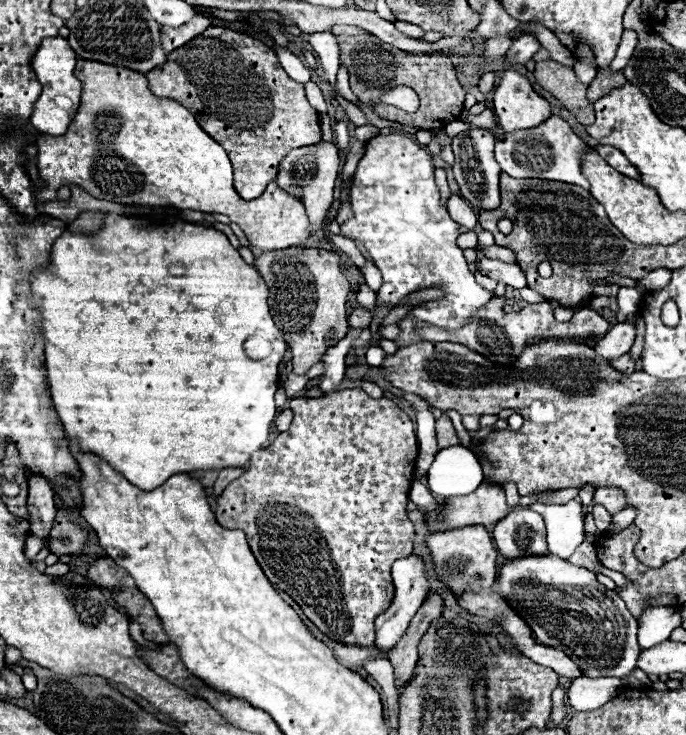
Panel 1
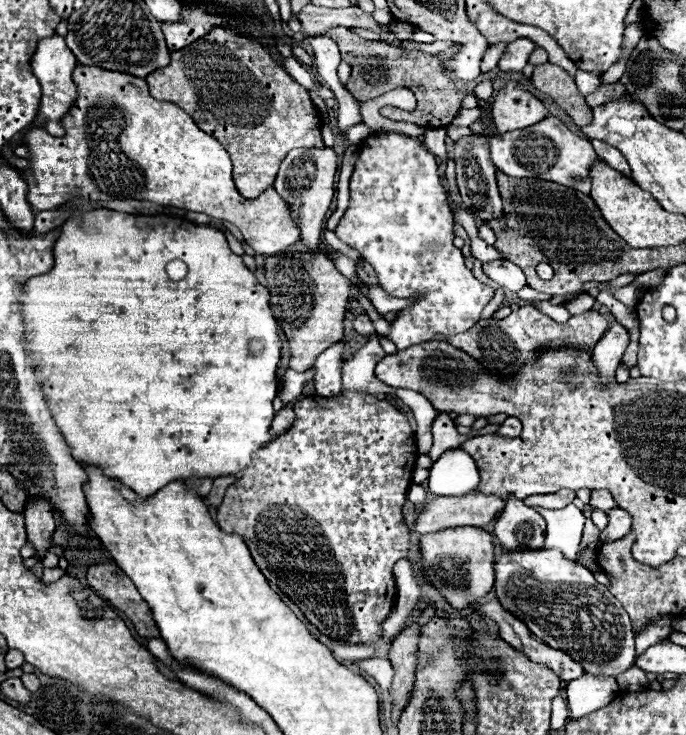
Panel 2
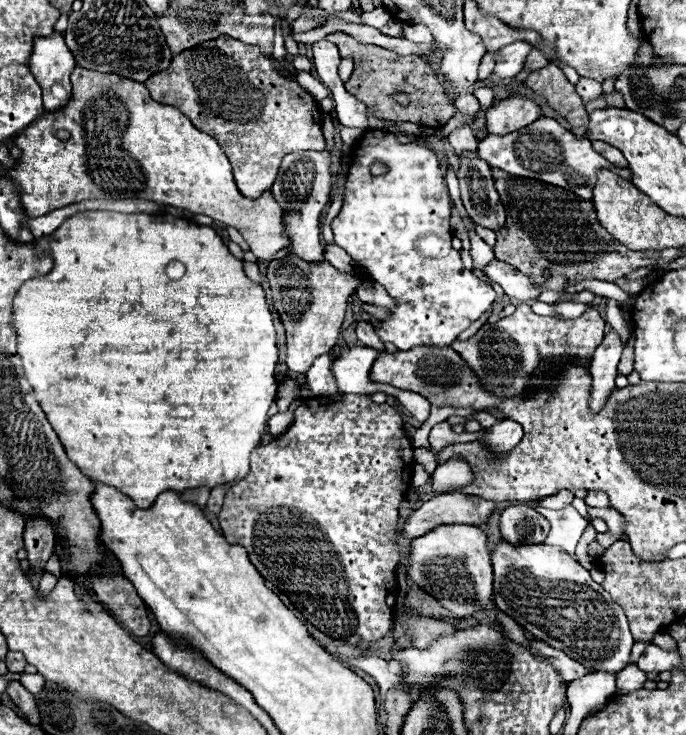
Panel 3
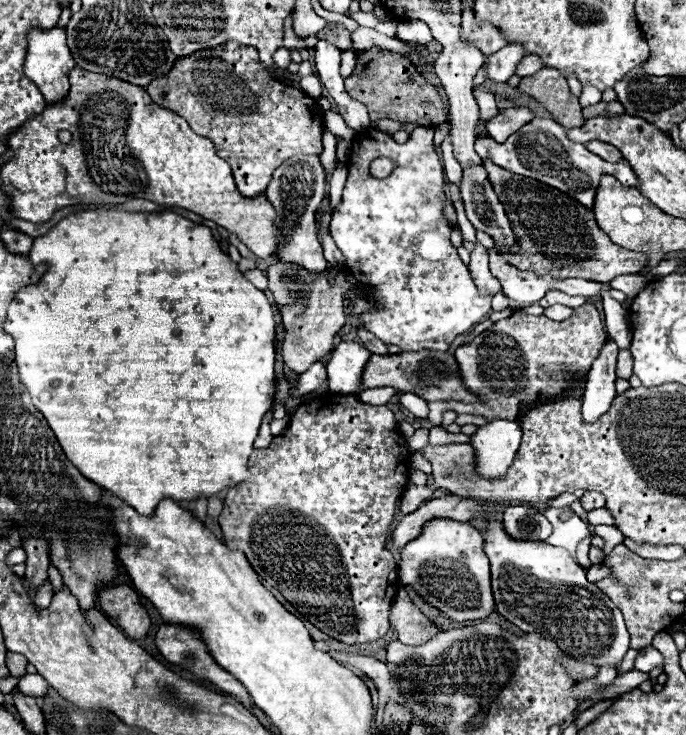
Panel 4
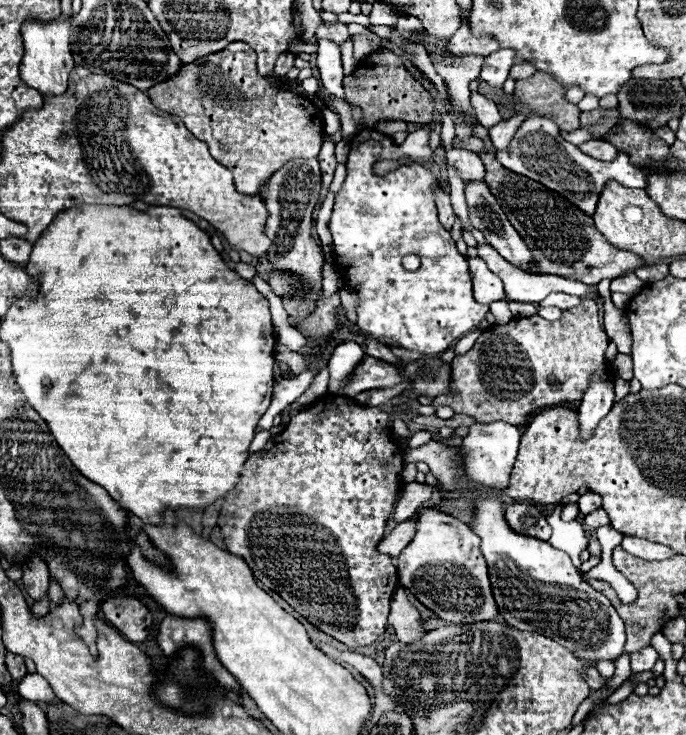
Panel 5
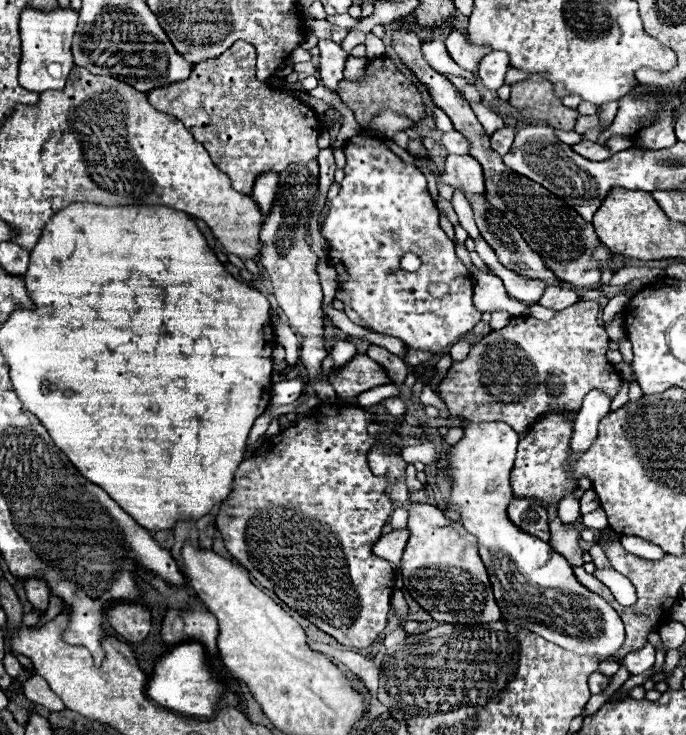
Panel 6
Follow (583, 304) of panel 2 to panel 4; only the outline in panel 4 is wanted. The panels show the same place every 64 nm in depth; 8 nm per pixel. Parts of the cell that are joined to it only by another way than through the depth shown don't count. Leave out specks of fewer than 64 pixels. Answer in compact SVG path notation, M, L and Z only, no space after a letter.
M550 306L550 308L546 308L546 316L552 318L552 320L568 320L572 314L574 314L574 310L568 308L568 306Z

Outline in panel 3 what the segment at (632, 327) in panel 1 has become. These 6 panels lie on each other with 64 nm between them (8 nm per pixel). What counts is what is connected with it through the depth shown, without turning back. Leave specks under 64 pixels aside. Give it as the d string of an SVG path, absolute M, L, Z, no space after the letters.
M610 330L602 344L596 348L592 360L590 360L590 374L592 374L592 398L590 398L590 408L598 410L606 402L606 396L614 390L614 378L616 378L616 368L620 362L624 350L624 342L620 340L616 330Z

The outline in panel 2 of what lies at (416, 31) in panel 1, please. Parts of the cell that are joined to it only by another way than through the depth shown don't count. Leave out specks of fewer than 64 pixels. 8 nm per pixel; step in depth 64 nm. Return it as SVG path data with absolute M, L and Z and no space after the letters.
M398 20L390 22L388 27L396 34L396 38L402 41L410 40L414 31L414 27L411 24Z

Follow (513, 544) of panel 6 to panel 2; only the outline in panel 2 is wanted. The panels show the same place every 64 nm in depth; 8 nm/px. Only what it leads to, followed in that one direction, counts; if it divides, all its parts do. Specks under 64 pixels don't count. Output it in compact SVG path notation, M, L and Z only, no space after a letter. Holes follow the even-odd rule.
M510 416L510 418L500 426L498 432L500 432L502 436L518 436L518 434L522 432L522 422L520 422L518 418ZM544 548L542 552L502 552L502 556L494 562L496 570L496 596L502 606L520 618L530 632L540 638L544 644L566 652L574 658L586 674L606 674L618 676L634 666L636 650L634 650L634 630L632 622L618 600L610 594L610 590L594 580L594 574L574 560L566 560L560 552ZM560 584L578 584L584 590L560 590Z

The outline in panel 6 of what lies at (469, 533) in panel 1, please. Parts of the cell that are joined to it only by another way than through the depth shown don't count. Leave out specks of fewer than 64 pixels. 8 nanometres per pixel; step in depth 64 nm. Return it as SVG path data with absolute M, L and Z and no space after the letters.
M432 504L406 506L410 512L410 540L400 560L400 574L410 596L438 622L482 624L498 622L500 608L492 594L486 568L478 554L478 540Z

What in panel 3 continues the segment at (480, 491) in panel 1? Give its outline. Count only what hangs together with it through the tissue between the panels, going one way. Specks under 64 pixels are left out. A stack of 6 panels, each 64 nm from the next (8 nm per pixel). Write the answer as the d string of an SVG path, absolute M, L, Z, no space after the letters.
M440 494L424 502L418 510L414 510L408 522L402 526L404 538L418 538L430 532L432 528L446 524L470 524L478 526L490 518L496 510L496 502L484 500L480 496L470 494Z

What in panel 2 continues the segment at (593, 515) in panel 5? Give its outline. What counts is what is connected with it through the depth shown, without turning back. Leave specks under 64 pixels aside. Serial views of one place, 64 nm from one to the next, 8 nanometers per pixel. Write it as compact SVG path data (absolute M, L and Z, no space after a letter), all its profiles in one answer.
M622 508L606 510L606 514L608 514L608 526L600 534L600 542L610 542L610 540L622 538L622 536L626 536L626 532L630 532L632 516L626 510L622 510Z

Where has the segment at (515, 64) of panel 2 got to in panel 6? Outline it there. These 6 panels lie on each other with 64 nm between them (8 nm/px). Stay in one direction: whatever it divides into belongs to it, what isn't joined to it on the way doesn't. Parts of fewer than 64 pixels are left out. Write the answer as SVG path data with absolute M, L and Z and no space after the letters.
M494 50L490 52L490 56L484 56L480 60L478 66L478 78L482 80L482 84L490 90L498 90L504 84L504 76L510 68L510 60L506 52Z

